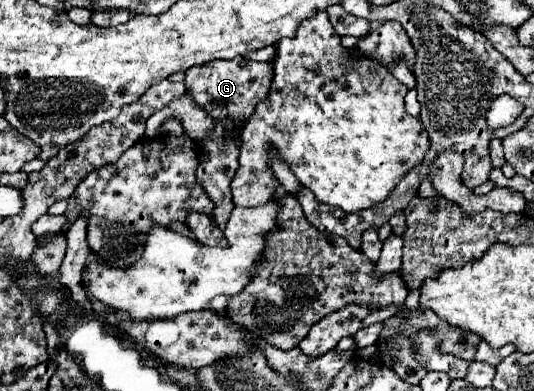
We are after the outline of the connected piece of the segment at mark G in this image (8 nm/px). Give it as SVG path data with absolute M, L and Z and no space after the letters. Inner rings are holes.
M244 56L232 60L212 60L210 64L188 68L186 72L184 80L186 94L198 104L198 108L202 108L214 120L214 128L210 130L210 134L202 142L196 142L196 152L198 152L196 180L214 202L214 220L222 230L234 210L230 182L238 170L238 156L240 156L236 136L240 134L238 130L244 126L246 118L254 114L256 104L268 96L272 80L274 80L274 70L270 62L254 62Z

